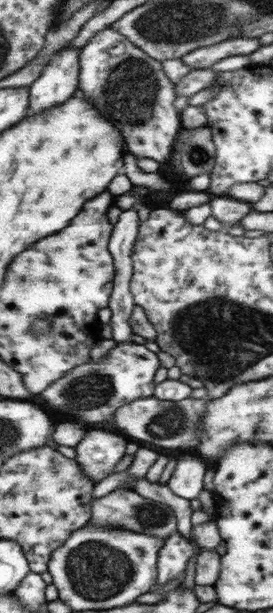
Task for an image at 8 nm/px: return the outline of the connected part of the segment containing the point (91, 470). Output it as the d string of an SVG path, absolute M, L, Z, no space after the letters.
M90 428L84 439L74 448L76 461L85 469L86 475L92 479L92 483L100 483L103 478L113 474L114 466L118 465L126 455L126 445L129 438L121 433L103 430L102 428Z

